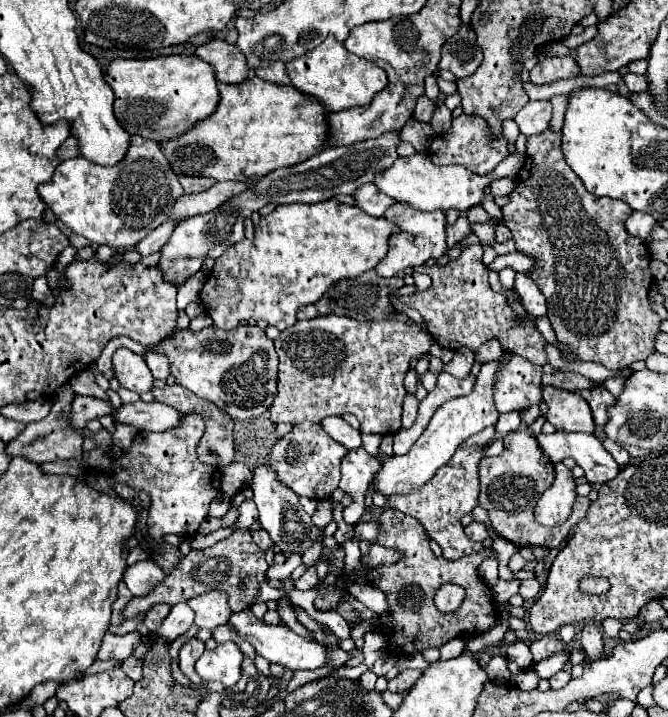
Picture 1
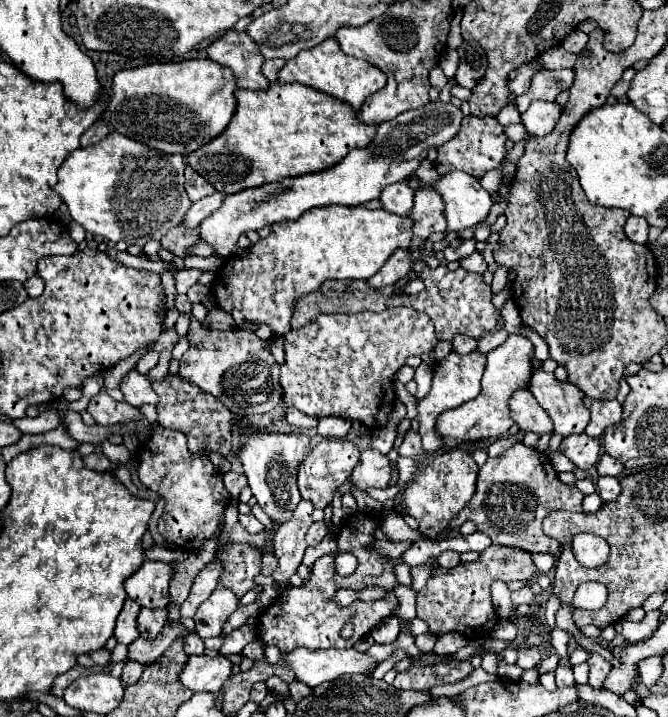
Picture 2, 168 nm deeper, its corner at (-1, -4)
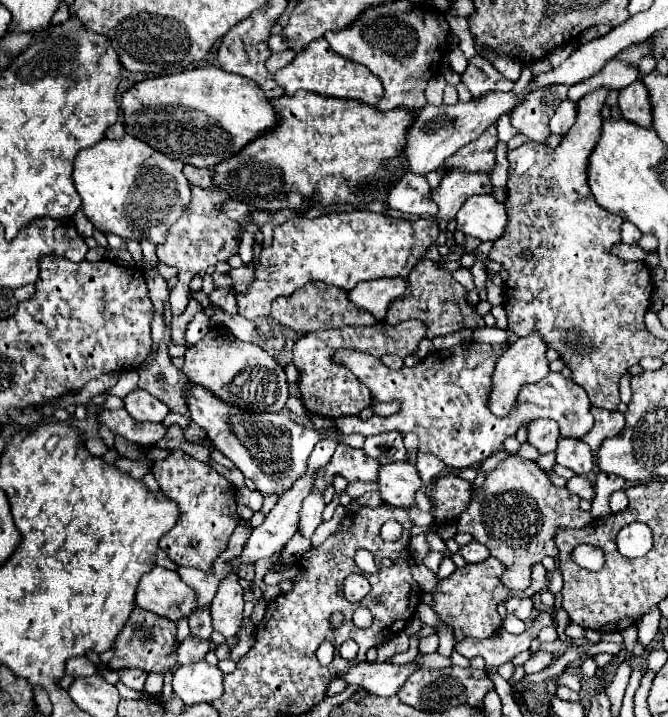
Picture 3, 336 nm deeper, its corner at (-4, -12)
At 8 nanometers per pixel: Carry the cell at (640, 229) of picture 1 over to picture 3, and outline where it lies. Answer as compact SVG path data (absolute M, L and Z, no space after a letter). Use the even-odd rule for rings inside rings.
M623 222L623 226L621 226L621 240L623 240L625 244L637 244L639 238L641 238L641 232L637 232L635 224Z

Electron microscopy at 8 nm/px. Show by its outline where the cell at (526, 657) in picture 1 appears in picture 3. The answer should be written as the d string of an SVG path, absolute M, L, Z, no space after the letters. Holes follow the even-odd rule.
M539 650L539 652L531 654L531 658L525 662L525 672L527 672L527 674L541 672L541 670L543 670L543 668L547 668L551 662L553 662L553 654Z

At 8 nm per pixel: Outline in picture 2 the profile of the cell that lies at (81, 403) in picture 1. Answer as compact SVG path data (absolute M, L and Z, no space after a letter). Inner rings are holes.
M104 390L100 394L96 394L96 396L92 396L92 400L90 400L90 404L88 404L86 410L92 414L92 418L96 420L96 424L102 424L102 426L144 418L138 408L130 406L128 402L116 402L116 400L112 400Z

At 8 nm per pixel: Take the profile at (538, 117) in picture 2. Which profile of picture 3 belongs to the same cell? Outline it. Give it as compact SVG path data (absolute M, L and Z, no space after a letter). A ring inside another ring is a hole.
M563 100L549 122L551 134L561 134L561 136L567 134L569 128L575 124L575 118L577 118L577 102Z

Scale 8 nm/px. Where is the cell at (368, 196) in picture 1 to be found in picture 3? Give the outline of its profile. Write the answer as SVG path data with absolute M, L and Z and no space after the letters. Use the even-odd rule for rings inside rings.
M405 174L389 192L389 208L411 216L435 216L437 206L431 200L431 186L421 174Z

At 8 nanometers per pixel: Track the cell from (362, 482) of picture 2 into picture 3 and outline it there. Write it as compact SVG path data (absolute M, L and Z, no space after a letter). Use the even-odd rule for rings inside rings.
M409 452L409 462L391 462L381 466L379 494L383 502L397 508L415 506L415 494L421 488L421 476L416 468L417 452Z

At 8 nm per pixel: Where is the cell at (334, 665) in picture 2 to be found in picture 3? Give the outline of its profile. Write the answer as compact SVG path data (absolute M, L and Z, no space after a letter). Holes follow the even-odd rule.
M417 660L409 664L393 664L393 662L361 662L351 668L349 674L341 676L345 682L357 688L365 688L375 696L393 696L405 684L405 680L419 670L421 664Z

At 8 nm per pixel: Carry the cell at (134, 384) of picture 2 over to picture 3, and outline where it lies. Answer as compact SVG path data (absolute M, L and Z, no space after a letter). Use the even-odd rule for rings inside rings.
M139 388L125 396L123 402L125 402L123 408L137 422L163 422L165 416L169 414L169 408L163 402L159 402L155 396L149 396L149 392Z

